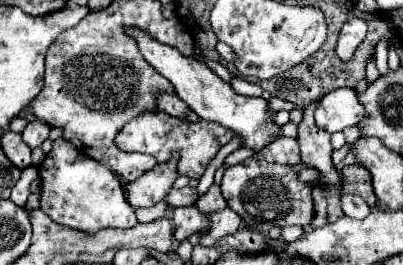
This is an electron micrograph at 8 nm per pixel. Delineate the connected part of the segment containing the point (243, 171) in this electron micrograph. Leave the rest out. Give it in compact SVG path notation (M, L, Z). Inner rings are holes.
M280 138L268 144L260 160L250 158L246 164L230 166L222 178L222 196L226 198L228 206L242 218L246 228L268 232L274 226L300 226L306 228L312 224L316 212L314 212L314 200L312 200L312 188L298 180L298 174L294 166L302 164L300 160L300 148L296 138ZM278 148L290 148L290 164L278 162L280 158L272 154L272 150Z

